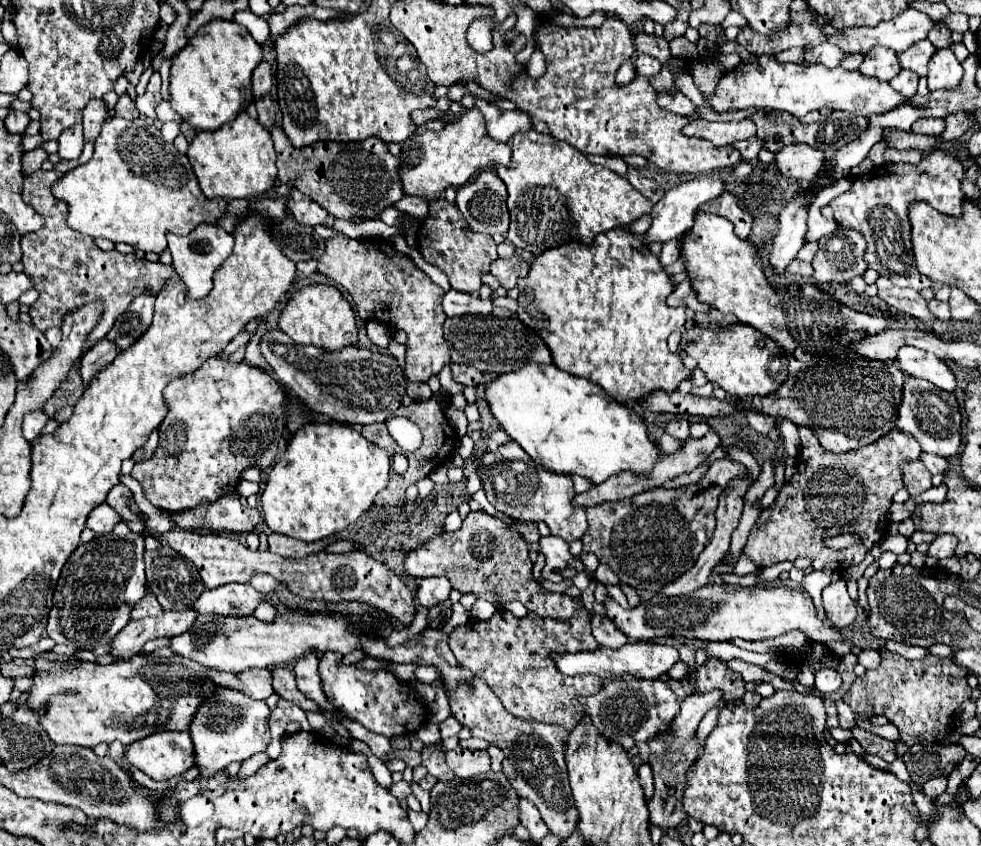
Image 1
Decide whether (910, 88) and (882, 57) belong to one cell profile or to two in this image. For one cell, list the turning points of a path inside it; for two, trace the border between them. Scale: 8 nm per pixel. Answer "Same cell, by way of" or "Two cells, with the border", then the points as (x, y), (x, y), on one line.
Two cells, with the border (889, 83), (889, 80), (895, 78), (895, 76), (897, 76), (897, 74), (899, 74), (899, 72), (901, 72), (902, 69)

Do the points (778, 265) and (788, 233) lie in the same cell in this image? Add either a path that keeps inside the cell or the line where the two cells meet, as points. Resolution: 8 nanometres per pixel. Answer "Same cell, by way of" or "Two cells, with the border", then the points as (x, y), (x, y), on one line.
Same cell, by way of (777, 249)

